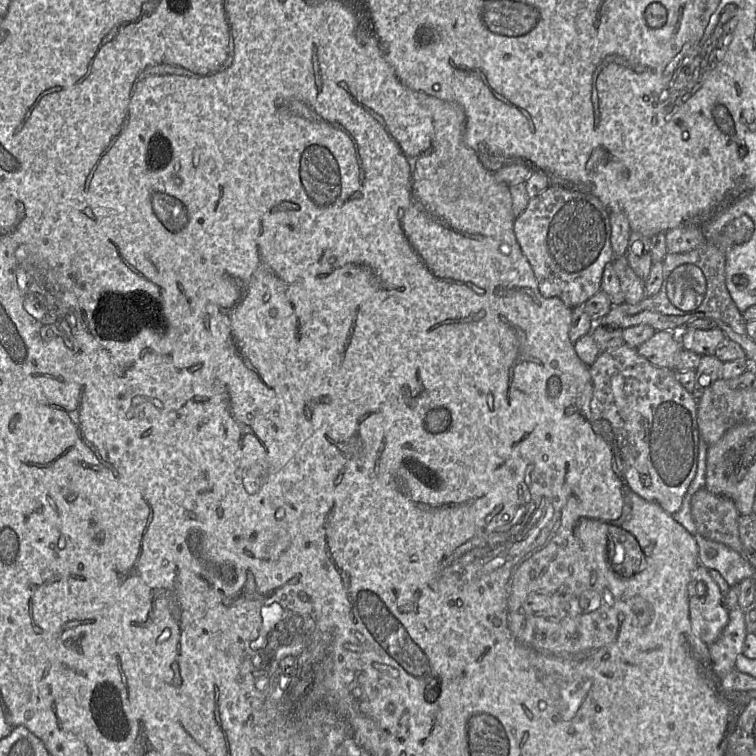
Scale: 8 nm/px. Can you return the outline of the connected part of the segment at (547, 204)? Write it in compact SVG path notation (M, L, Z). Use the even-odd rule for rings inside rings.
M553 184L530 199L524 212L515 219L514 233L533 269L539 292L543 297L557 297L566 306L574 308L601 290L603 270L615 259L611 246L609 213L607 206L595 195Z

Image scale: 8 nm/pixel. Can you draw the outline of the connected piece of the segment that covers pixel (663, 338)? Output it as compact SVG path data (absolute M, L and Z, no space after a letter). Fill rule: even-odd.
M664 330L656 331L650 339L637 347L637 352L655 366L675 370L676 355L682 349L682 344L673 338L673 334Z

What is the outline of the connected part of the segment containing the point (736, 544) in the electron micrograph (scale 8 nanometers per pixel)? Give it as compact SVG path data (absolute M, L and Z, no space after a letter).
M701 488L691 498L691 514L698 534L744 555L738 529L740 513L730 498Z

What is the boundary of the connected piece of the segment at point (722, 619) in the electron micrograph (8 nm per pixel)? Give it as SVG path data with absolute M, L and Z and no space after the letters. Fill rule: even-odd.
M700 562L688 584L689 617L696 635L708 646L720 636L729 621L724 595Z

